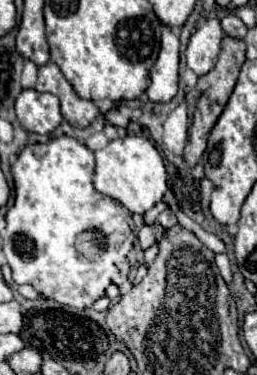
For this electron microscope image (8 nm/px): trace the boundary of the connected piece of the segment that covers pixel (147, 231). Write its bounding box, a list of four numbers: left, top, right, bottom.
[138,225,156,249]

